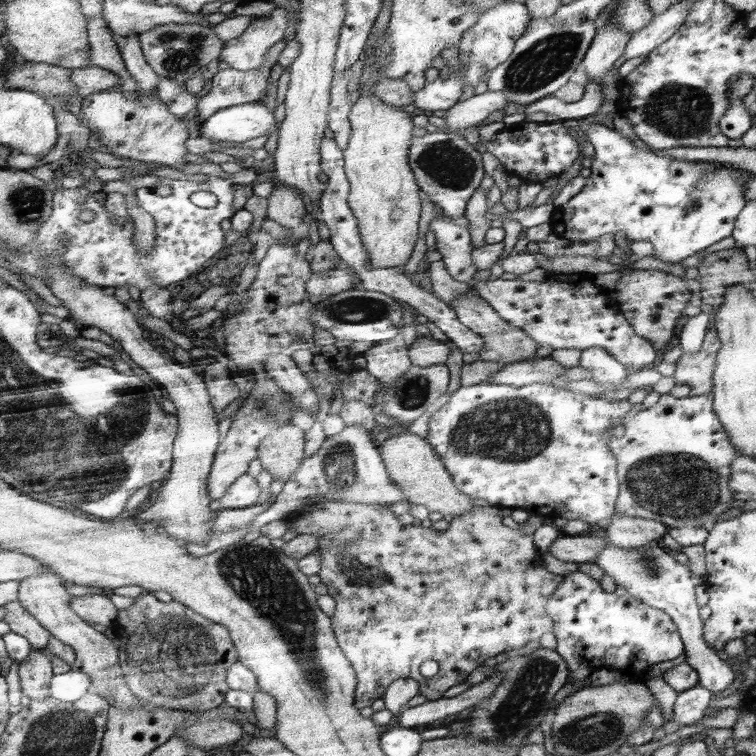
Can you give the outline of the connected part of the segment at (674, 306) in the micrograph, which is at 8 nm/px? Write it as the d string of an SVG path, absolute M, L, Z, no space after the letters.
M632 268L629 272L622 271L614 291L617 292L616 306L620 308L620 312L635 325L635 332L651 341L658 351L664 350L672 340L676 322L682 318L682 310L686 308L690 296L693 296L693 292L688 290L686 277L672 275L660 269Z

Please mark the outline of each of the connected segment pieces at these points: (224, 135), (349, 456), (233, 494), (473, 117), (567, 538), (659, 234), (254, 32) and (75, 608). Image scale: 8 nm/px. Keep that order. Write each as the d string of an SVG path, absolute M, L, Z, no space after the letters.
M262 104L230 106L200 121L200 137L206 140L244 143L276 132L274 112Z
M361 424L345 426L338 434L326 438L321 444L320 450L312 456L307 456L300 465L295 475L284 483L282 491L277 495L271 505L262 511L252 522L244 528L232 532L214 530L211 536L203 544L192 542L186 547L191 556L206 556L215 550L227 547L230 543L238 541L240 536L247 532L259 530L261 526L272 521L282 521L300 511L311 502L319 502L320 499L347 500L360 504L394 504L407 500L405 492L392 482L384 464L381 452L378 449L373 436Z
M251 475L241 476L232 484L226 494L214 501L213 507L220 511L222 509L248 508L256 505L256 500L260 496L261 488L258 486L256 478Z
M484 92L474 95L464 102L456 103L443 117L450 133L458 129L482 126L492 112L502 110L508 105L508 100L502 92Z
M562 533L555 539L548 552L564 562L595 562L597 556L609 544L607 537L589 534L569 535Z
M584 118L577 119L577 122L580 129L586 134L588 142L592 143L596 153L594 154L594 161L590 167L592 174L586 178L585 187L566 204L557 206L554 209L554 214L551 216L549 222L550 226L552 226L552 234L555 238L564 238L572 242L592 242L592 240L599 239L600 236L616 236L616 233L622 231L626 234L626 238L630 243L635 241L650 242L652 247L654 247L654 258L669 262L670 264L680 264L680 260L698 254L698 252L705 250L714 243L732 236L737 216L748 202L746 197L747 188L744 186L747 172L734 168L726 168L726 166L720 166L720 164L710 164L710 162L680 162L680 160L674 160L674 158L670 158L670 156L656 156L657 154L652 152L652 150L648 150L648 148L638 148L638 146L634 146L631 140L628 140L628 138L621 135L613 128L611 129L597 123L588 123L588 121L584 121Z
M278 6L268 15L253 17L243 35L225 41L218 58L239 71L262 67L271 48L284 38L288 24L286 9Z
M110 594L90 595L88 597L74 597L70 601L70 608L74 614L80 616L85 622L112 627L118 608L110 600Z

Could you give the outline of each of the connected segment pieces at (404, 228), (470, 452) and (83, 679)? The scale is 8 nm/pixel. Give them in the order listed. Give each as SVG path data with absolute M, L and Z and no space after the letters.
M362 94L355 99L348 119L352 134L343 150L350 182L348 204L356 217L368 264L375 269L403 270L418 240L420 222L420 187L410 164L413 117L376 96Z
M534 383L529 386L515 388L512 385L502 384L474 384L474 386L461 386L453 392L452 397L446 405L441 407L435 413L432 413L430 421L428 421L428 440L434 447L435 452L442 458L443 464L447 467L447 471L454 477L455 483L459 489L473 499L482 498L490 505L499 508L524 509L529 514L542 515L552 519L561 516L568 520L584 520L589 525L594 525L598 520L610 518L616 514L615 504L618 496L618 474L616 474L615 453L610 447L610 440L607 434L610 424L615 424L621 416L627 414L631 410L630 401L623 399L621 401L613 401L602 398L595 398L588 394L576 394L565 388L556 388L550 383Z
M72 668L64 674L53 675L49 684L50 696L64 702L74 702L91 690L89 674Z

